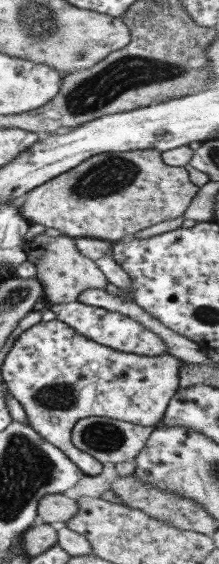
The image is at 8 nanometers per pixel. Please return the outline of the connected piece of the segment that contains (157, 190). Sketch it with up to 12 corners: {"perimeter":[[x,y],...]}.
{"perimeter":[[158,150],[104,152],[28,190],[18,213],[116,243],[198,191]]}

